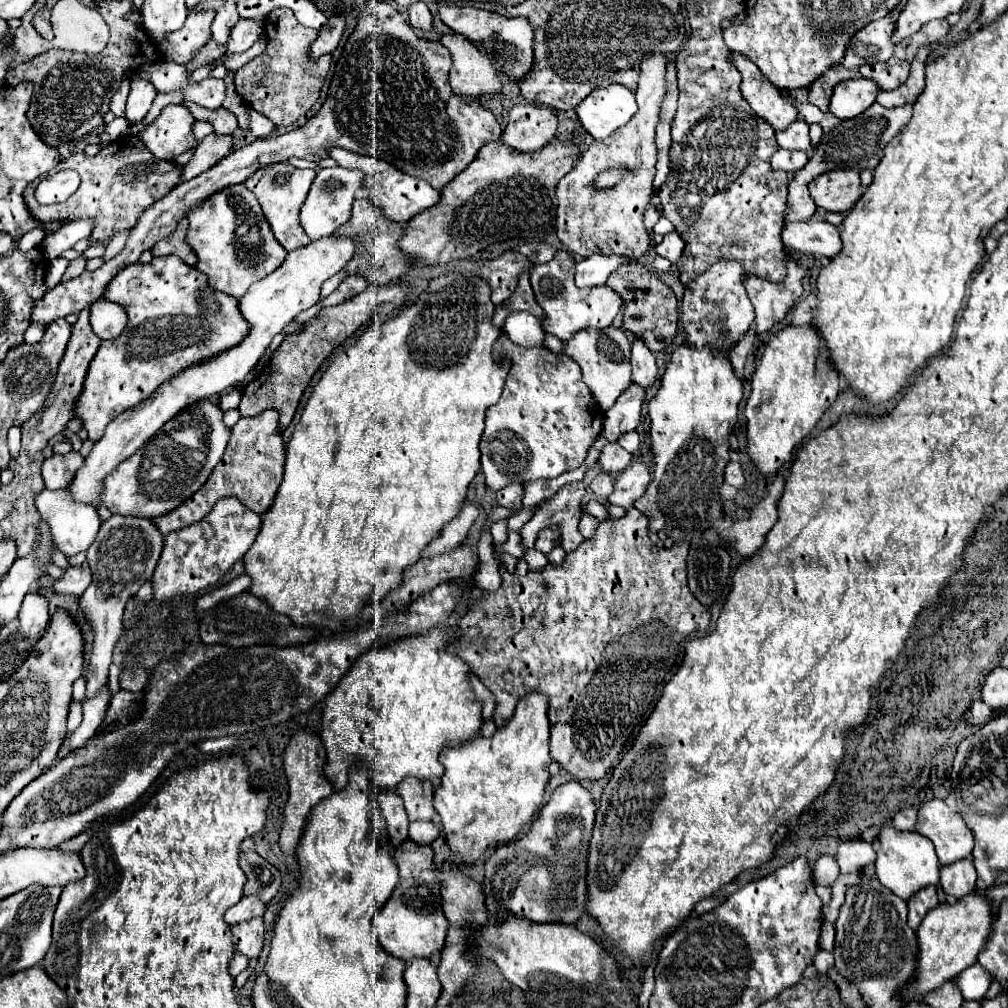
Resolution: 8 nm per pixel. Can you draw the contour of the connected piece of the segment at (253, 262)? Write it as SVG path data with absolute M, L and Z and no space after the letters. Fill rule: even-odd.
M242 183L224 187L204 199L188 215L188 245L198 255L198 269L206 273L210 287L240 299L254 281L264 279L286 259L286 249L276 241L260 209L256 195Z

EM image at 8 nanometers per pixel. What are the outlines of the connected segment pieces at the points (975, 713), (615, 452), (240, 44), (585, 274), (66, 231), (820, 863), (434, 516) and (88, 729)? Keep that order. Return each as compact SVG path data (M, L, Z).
M978 699L970 707L970 715L972 715L972 725L974 727L982 727L992 719L992 709L982 699Z
M618 443L604 445L598 457L598 465L606 473L622 473L630 465L630 461L632 461L632 455L624 451Z
M240 19L230 31L230 39L228 39L226 47L230 53L242 53L242 51L250 49L260 39L262 33L264 33L262 23L252 21L252 19Z
M592 255L588 259L582 259L576 265L576 285L578 287L604 285L610 273L616 271L626 261L628 259L622 259L620 255Z
M80 219L66 223L66 227L62 225L62 229L54 235L50 235L44 243L42 243L42 251L48 259L58 257L62 251L70 249L76 241L80 239L88 239L92 235L94 229L94 221L92 219Z
M822 855L822 857L816 861L814 869L812 869L812 877L814 877L814 881L816 881L818 885L832 885L838 875L840 875L838 863L836 863L836 859L830 857L830 855Z
M446 271L444 275L432 279L428 287L418 295L418 299L400 311L400 315L384 321L370 323L364 333L354 341L354 345L346 347L322 373L320 381L314 385L308 403L304 405L302 417L294 427L294 433L286 445L286 463L284 463L284 479L276 493L272 507L262 515L262 529L244 555L246 573L252 577L252 587L248 589L252 595L262 597L268 605L292 617L296 625L314 625L320 629L330 629L332 633L340 627L344 617L354 617L360 611L362 601L378 589L378 595L388 595L390 589L396 589L402 583L402 571L414 565L420 559L420 551L440 535L442 527L454 519L466 499L468 485L480 471L480 437L484 431L484 413L490 405L500 399L510 361L502 359L500 363L492 357L492 345L504 335L502 327L492 325L494 303L490 301L490 285L478 277L476 273L466 271L466 275L458 271Z
M108 687L104 689L104 693L98 693L94 697L94 701L90 699L86 705L84 705L84 721L82 725L70 735L70 747L72 749L78 749L82 747L88 739L94 737L94 733L98 731L102 719L104 719L104 713L108 709L108 703L110 703L110 693L108 693Z

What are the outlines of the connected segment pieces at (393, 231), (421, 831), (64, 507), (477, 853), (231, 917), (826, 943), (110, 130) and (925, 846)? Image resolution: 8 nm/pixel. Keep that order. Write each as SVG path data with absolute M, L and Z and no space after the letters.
M356 199L350 221L344 223L338 229L338 233L334 231L334 237L350 237L350 239L354 239L354 245L356 245L354 257L344 267L346 275L364 275L376 287L396 281L410 267L410 263L406 261L408 257L396 245L402 233L404 233L404 229L398 223L386 219L384 213L378 211L378 207L372 205L368 199Z
M414 821L410 823L410 839L414 843L432 843L438 837L440 829L432 821Z
M44 489L36 497L34 505L36 505L42 521L46 521L46 525L50 527L50 535L54 539L56 549L60 549L64 555L70 557L70 555L76 555L80 551L86 551L92 545L92 541L96 539L96 533L100 529L100 519L98 519L96 507L88 505L88 503L74 501L68 489L62 489L62 491Z
M530 693L518 703L512 719L504 727L496 729L496 733L490 739L476 737L468 743L460 743L460 747L452 745L442 749L440 763L444 765L444 775L440 785L434 789L434 809L440 815L448 847L462 861L458 865L474 865L490 847L514 841L514 837L524 829L524 825L532 823L536 811L540 809L544 801L544 787L550 777L548 765L552 763L548 755L550 723L546 707L548 699L542 693Z
M242 897L234 907L230 907L224 915L224 921L228 925L236 925L236 923L242 923L242 921L248 921L248 919L254 919L254 917L262 917L266 911L266 905L256 897Z
M824 923L824 925L822 925L820 947L826 949L826 951L832 951L832 949L834 949L834 925L832 925L832 923Z
M116 117L114 121L104 125L104 131L110 135L110 139L118 139L129 134L129 126L124 117Z
M884 825L878 837L882 847L876 853L876 877L884 887L888 887L900 899L908 901L922 887L938 885L940 863L934 855L934 845L930 843L930 839L918 835L916 831L898 831L892 825Z

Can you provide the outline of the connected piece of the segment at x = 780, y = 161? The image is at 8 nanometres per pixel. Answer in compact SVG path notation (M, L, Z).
M778 149L770 159L770 165L774 169L782 169L786 173L794 173L802 169L806 163L808 163L808 155L804 151L786 151L786 149Z

